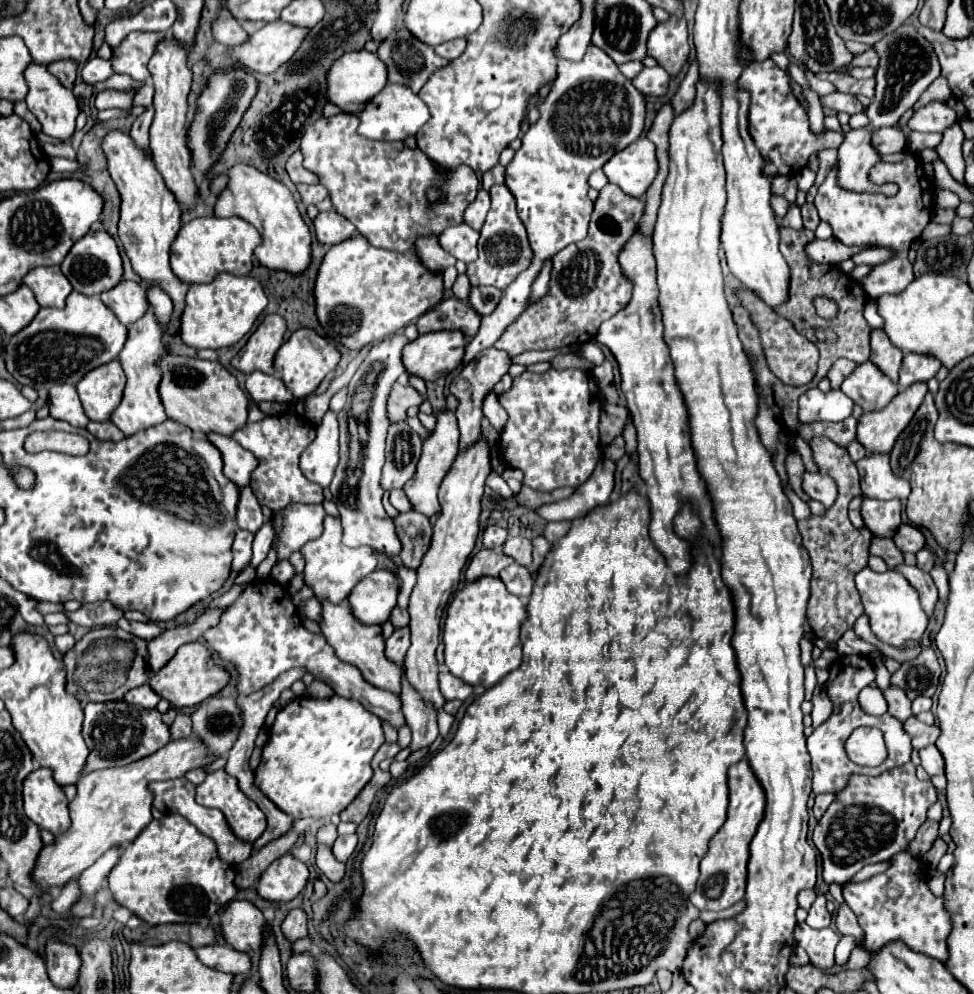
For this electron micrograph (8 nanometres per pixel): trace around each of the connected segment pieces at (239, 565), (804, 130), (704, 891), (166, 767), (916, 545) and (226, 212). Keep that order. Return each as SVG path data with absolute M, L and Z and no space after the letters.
M238 530L236 538L234 538L234 560L232 560L232 570L234 572L242 572L250 560L252 560L252 542L254 542L254 534L248 534L246 530Z
M768 58L764 62L752 62L748 70L740 76L740 86L752 94L750 110L748 110L748 122L750 122L750 134L754 138L756 148L766 160L766 174L768 176L794 176L804 168L812 154L826 148L838 148L844 134L826 130L822 134L814 134L808 126L808 116L796 96L792 94L792 88L788 84L788 76Z
M742 760L734 764L728 770L728 788L730 788L730 806L728 806L728 818L724 826L714 834L710 840L708 854L700 862L700 878L696 884L696 890L690 894L690 902L698 910L726 910L738 900L744 898L746 888L746 862L748 862L748 844L764 816L764 790L756 776L752 774L748 760Z
M188 736L170 740L156 754L150 754L140 762L86 774L78 782L78 794L72 800L72 826L66 830L66 834L56 836L54 846L42 848L38 864L32 872L34 880L42 886L44 892L48 892L52 886L64 886L72 878L78 878L110 848L124 848L152 820L150 808L154 802L154 792L150 790L150 782L182 778L186 772L206 768L214 760L216 758L200 738Z
M902 524L900 530L896 530L894 542L896 542L896 546L900 546L900 550L912 552L912 554L916 554L918 550L922 550L926 546L924 534L914 524Z
M236 164L230 168L230 184L214 204L216 216L238 216L250 222L264 238L262 246L254 250L256 260L268 270L282 270L300 276L312 260L312 234L302 220L292 192L274 178L258 172L254 166Z

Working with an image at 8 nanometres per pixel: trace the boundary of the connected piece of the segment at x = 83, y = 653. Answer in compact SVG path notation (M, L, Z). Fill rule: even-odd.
M102 628L98 632L90 632L74 648L66 652L64 666L68 690L80 702L122 700L128 690L146 682L146 642L134 638L132 634L120 632L118 628ZM132 642L140 642L138 658Z

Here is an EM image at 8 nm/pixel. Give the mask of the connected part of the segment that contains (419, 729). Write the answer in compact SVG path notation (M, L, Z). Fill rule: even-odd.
M404 678L404 690L400 694L402 706L404 706L404 716L406 724L412 730L412 742L410 742L410 752L416 752L420 748L428 748L436 736L438 736L438 726L436 726L436 712L428 702L424 702L412 686L408 686Z

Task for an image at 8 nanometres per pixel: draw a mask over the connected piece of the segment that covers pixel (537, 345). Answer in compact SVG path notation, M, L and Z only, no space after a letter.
M606 184L594 202L590 228L584 240L566 246L552 258L548 294L534 302L504 334L496 348L518 356L528 350L554 350L570 344L590 342L598 326L622 310L632 298L632 282L620 270L620 250L634 236L644 216L644 200L624 194L616 184Z

